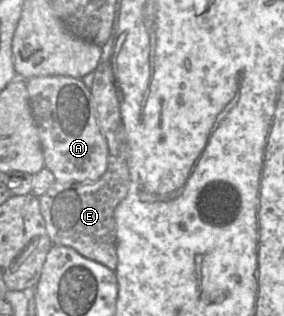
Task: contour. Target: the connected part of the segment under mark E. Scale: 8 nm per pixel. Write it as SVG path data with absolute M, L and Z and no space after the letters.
M99 63L97 68L94 71L94 80L92 83L92 86L90 88L91 94L93 96L94 100L94 108L96 110L96 117L97 122L101 128L101 131L107 141L108 145L108 165L105 173L97 180L97 181L91 181L91 182L59 182L56 180L56 182L39 198L40 203L40 211L42 216L45 219L46 222L46 230L48 232L48 235L53 243L53 245L62 245L62 246L68 246L75 249L78 253L80 253L82 256L97 261L108 268L116 271L117 270L117 264L118 264L118 248L117 248L117 219L118 219L118 207L120 204L126 199L127 195L129 194L130 189L130 168L128 164L128 143L127 143L127 136L126 136L126 130L124 121L122 119L122 113L121 113L121 106L118 100L117 90L114 83L114 78L112 74L112 69L110 63Z

